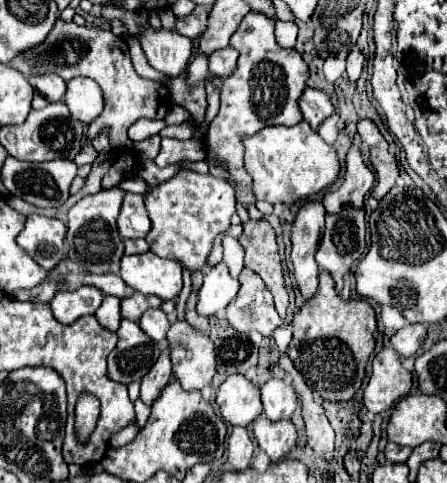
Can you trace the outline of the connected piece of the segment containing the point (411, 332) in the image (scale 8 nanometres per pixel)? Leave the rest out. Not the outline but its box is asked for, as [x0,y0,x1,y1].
[391,324,427,356]

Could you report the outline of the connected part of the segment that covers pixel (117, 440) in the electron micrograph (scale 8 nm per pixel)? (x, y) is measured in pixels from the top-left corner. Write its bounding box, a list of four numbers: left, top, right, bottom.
[109,422,137,448]

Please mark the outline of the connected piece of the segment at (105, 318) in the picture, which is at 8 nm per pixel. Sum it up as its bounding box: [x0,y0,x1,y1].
[95,296,121,330]

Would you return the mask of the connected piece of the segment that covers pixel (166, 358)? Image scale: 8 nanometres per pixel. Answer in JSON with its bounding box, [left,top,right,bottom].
[141,346,173,406]

